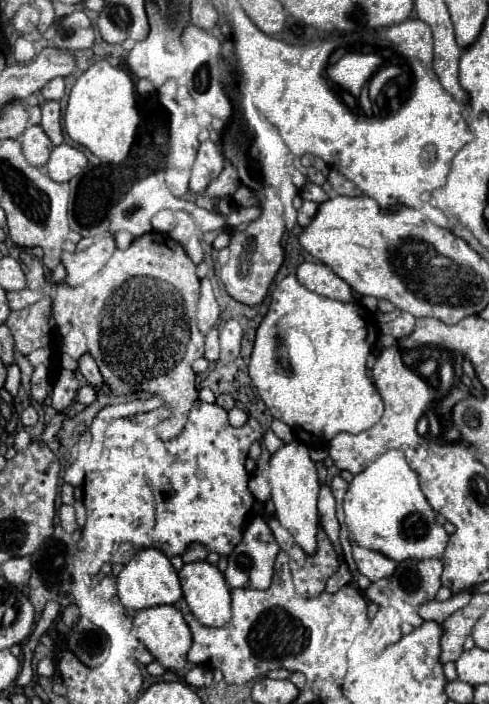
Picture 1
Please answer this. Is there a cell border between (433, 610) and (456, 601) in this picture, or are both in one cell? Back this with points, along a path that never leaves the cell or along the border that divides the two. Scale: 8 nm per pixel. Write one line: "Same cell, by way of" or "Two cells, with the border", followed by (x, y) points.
Same cell, by way of (444, 606)

